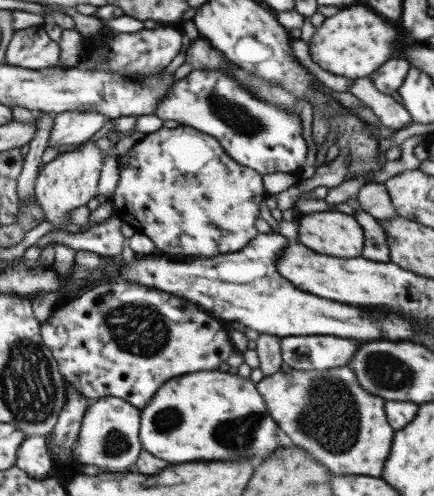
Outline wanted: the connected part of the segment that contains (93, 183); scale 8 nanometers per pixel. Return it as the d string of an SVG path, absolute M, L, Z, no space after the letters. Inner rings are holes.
M88 141L73 152L61 153L58 158L48 162L39 172L35 183L35 198L43 211L44 219L52 226L60 228L68 225L66 217L78 208L88 205L98 195L98 181L103 164L102 151L95 146L96 141Z

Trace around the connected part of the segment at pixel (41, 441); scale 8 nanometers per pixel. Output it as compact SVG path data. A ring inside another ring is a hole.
M42 436L25 437L16 457L17 467L37 479L50 477L54 458L49 448L49 439Z

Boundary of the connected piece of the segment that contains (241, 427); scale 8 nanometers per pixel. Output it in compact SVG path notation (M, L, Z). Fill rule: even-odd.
M226 371L194 372L166 380L141 411L139 439L144 450L167 463L222 462L222 460L250 460L268 458L283 448L276 437L278 424L268 412L264 398L252 379Z

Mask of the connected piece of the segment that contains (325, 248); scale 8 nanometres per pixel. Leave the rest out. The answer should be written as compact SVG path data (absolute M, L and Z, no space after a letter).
M330 210L303 215L297 220L300 224L297 240L314 252L340 258L362 256L365 236L352 216Z

